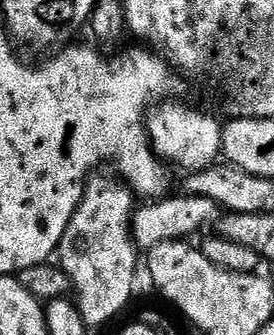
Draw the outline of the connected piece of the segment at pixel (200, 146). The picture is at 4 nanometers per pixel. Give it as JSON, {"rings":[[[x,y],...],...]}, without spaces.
{"rings":[[[160,102],[147,113],[147,139],[155,155],[170,165],[184,168],[184,173],[204,172],[220,159],[223,150],[223,124],[207,112],[198,112],[187,104]]]}

